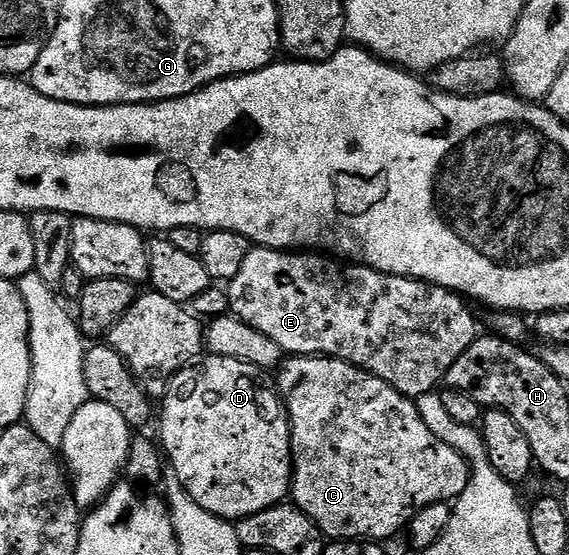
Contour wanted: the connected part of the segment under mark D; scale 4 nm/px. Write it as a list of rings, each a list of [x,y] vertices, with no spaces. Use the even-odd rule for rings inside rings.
[[[213,355],[205,358],[199,365],[189,365],[183,371],[168,382],[168,390],[162,396],[164,408],[159,408],[158,423],[160,419],[160,439],[159,446],[166,456],[167,466],[172,466],[175,482],[184,488],[202,509],[214,513],[219,519],[229,521],[239,521],[250,517],[254,513],[262,513],[262,509],[281,506],[289,498],[292,489],[292,426],[288,424],[288,408],[277,388],[268,384],[269,372],[263,367],[255,367],[249,363],[243,363],[230,357]]]

